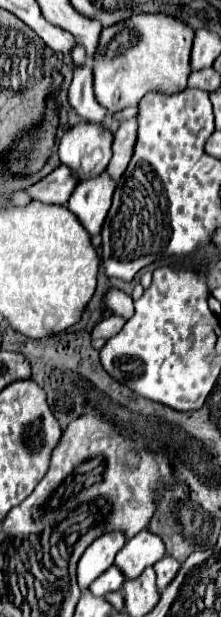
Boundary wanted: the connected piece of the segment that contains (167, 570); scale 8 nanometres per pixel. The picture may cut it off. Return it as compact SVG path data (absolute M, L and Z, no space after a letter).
M163 557L163 559L153 567L155 573L157 573L157 591L159 591L159 593L175 579L179 567L181 567L181 565L179 565L173 557Z

